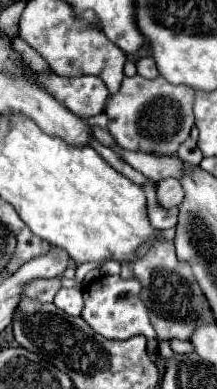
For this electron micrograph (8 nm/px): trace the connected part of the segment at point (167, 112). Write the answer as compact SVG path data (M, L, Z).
M139 75L125 77L119 91L107 99L107 129L123 149L175 155L193 127L193 99L193 89L187 85L173 85L161 75L157 79L143 79Z

